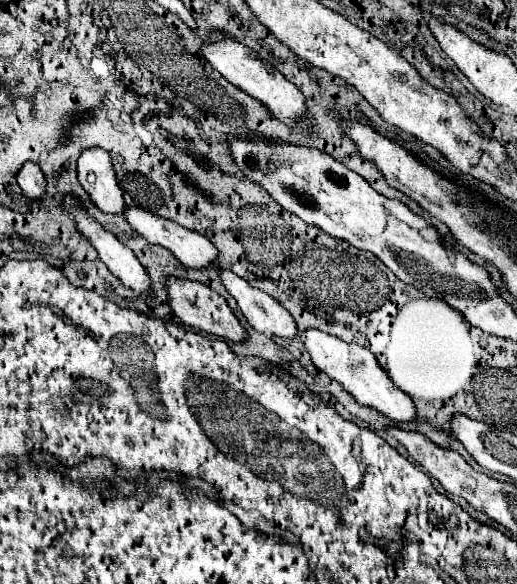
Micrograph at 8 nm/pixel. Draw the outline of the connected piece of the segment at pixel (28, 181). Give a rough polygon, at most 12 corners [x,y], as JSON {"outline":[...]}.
{"outline":[[35,162],[19,168],[17,184],[33,200],[45,192],[45,176]]}

